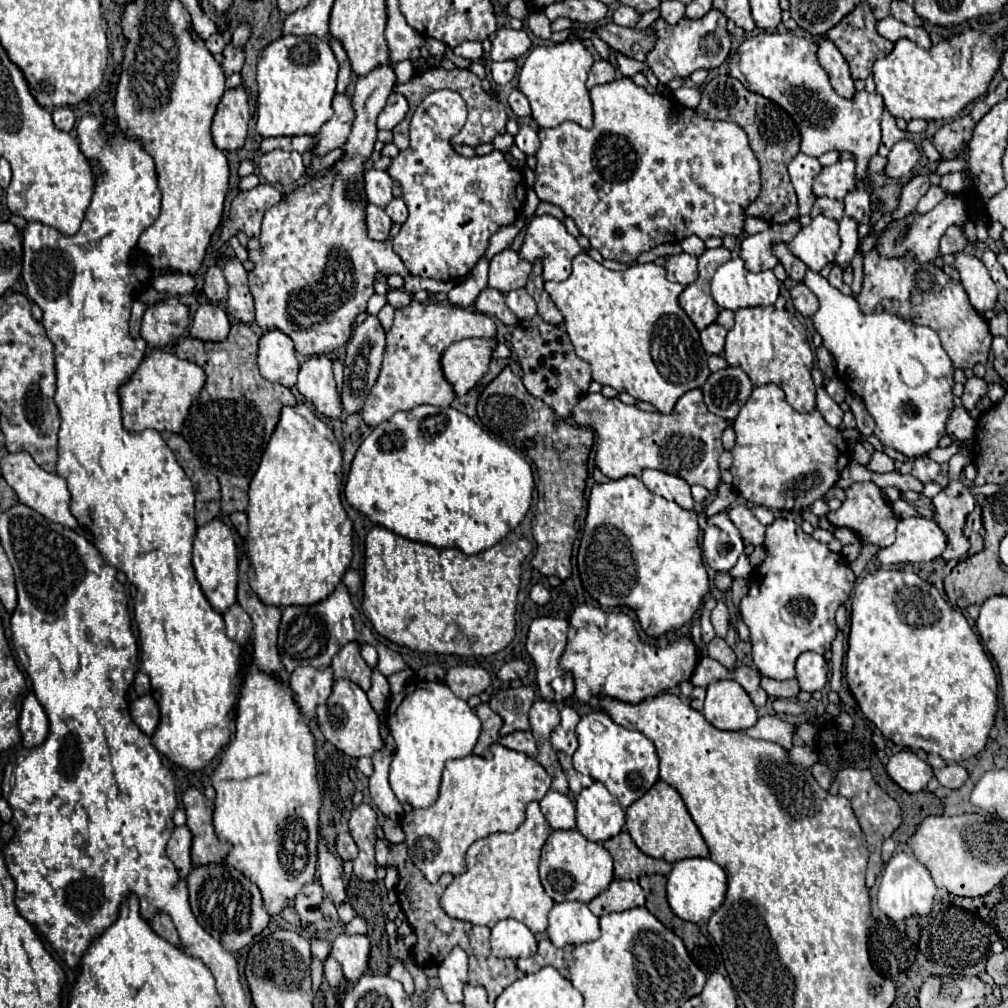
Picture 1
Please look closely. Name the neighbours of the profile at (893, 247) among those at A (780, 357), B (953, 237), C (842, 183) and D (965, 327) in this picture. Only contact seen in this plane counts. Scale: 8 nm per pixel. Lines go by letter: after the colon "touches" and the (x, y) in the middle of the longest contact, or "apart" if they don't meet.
A: apart
B: touches (943, 234)
C: apart
D: touches (902, 255)

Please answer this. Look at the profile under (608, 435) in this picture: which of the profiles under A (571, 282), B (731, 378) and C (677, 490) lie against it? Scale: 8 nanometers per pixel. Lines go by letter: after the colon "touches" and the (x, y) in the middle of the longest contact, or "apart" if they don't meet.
A: touches (675, 402)
B: touches (710, 411)
C: touches (667, 473)

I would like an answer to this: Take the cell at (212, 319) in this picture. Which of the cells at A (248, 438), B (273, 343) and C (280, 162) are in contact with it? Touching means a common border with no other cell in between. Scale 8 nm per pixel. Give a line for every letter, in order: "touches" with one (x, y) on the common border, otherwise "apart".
A: touches (213, 340)
B: apart
C: apart

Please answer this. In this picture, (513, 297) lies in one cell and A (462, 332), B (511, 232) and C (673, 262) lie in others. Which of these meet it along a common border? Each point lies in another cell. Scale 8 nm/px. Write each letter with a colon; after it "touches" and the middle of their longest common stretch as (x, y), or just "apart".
A: apart
B: apart
C: apart

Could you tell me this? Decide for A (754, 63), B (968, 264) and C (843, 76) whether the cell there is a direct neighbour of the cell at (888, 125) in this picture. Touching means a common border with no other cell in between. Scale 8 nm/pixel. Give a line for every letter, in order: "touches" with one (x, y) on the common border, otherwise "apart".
A: touches (880, 130)
B: apart
C: apart

